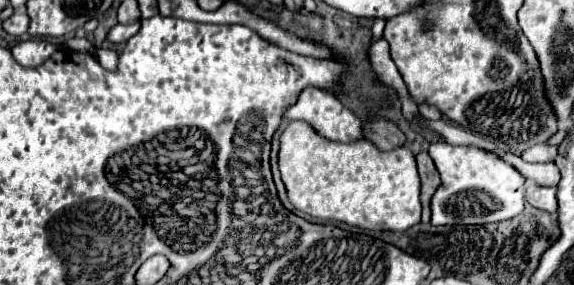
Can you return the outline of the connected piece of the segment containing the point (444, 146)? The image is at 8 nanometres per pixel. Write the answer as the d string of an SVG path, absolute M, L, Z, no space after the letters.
M444 140L431 144L428 153L441 175L441 187L431 199L433 225L497 223L513 219L525 209L525 177L499 155L473 145L451 145Z

